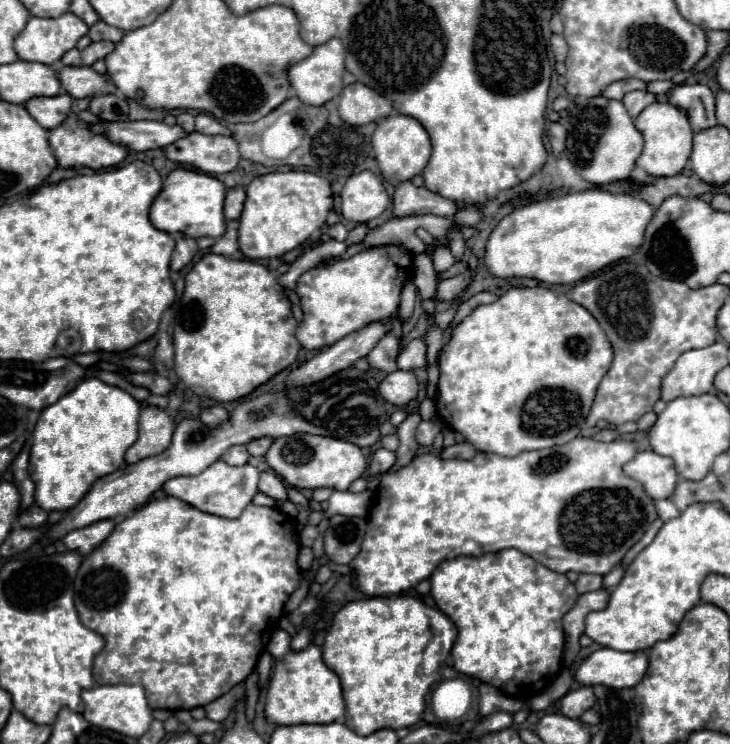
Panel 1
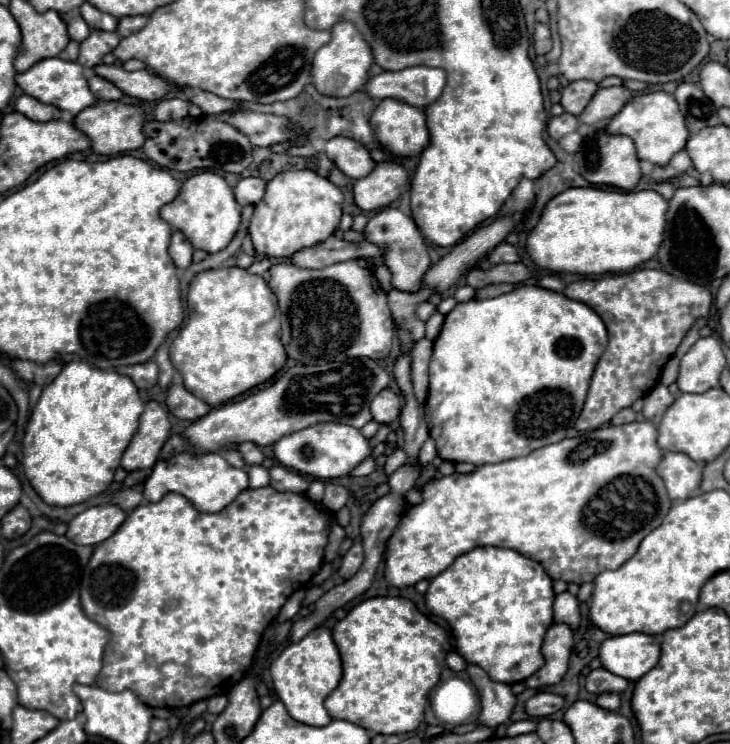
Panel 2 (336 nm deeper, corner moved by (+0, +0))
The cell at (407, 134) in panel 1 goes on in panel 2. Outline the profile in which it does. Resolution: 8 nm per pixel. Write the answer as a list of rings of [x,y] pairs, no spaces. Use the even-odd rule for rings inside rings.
[[[386,98],[370,118],[376,140],[396,158],[418,156],[430,144],[430,132],[420,108]]]

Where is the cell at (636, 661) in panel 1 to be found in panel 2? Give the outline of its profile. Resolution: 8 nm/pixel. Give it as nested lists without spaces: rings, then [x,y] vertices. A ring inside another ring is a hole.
[[[638,632],[610,636],[600,644],[598,658],[608,672],[628,680],[638,680],[656,666],[660,658],[660,636]]]

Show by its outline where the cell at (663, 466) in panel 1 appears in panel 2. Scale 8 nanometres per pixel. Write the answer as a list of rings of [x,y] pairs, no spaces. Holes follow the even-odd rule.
[[[666,452],[662,462],[656,466],[656,474],[664,480],[672,502],[686,500],[700,486],[702,464],[692,462],[686,454],[680,452]]]

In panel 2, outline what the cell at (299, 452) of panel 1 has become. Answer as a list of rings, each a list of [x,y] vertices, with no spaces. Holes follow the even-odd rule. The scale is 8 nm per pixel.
[[[322,422],[320,426],[304,428],[296,434],[284,436],[274,444],[276,460],[290,470],[296,470],[304,476],[312,476],[318,480],[330,480],[350,474],[354,466],[358,466],[370,454],[368,440],[354,426],[344,426],[340,422]]]

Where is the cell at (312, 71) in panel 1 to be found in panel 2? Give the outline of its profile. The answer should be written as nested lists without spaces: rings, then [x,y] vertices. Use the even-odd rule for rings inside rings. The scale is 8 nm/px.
[[[338,22],[332,28],[332,40],[322,46],[312,62],[312,84],[324,96],[350,96],[362,90],[368,80],[368,68],[372,66],[370,46],[360,38],[360,32],[352,22]]]

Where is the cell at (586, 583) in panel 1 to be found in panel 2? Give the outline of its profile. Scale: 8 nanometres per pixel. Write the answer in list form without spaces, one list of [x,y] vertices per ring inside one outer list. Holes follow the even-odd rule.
[[[562,592],[554,600],[554,622],[566,622],[572,628],[578,628],[580,624],[580,612],[578,612],[578,600],[576,596]]]

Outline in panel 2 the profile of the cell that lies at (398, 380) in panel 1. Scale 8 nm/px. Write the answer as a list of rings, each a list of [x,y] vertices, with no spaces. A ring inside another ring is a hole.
[[[386,388],[372,400],[370,410],[372,410],[372,416],[376,422],[390,424],[398,418],[398,414],[402,410],[402,398],[396,392],[392,392],[390,388]]]

